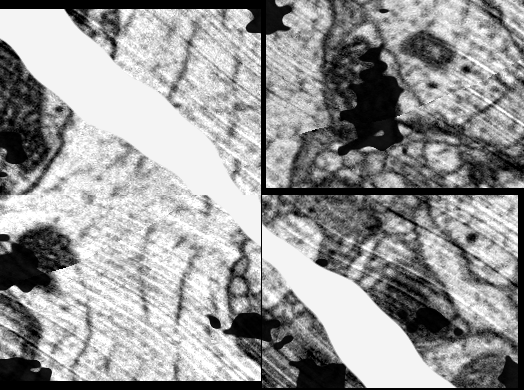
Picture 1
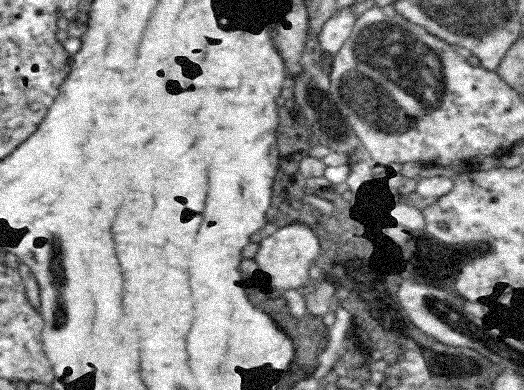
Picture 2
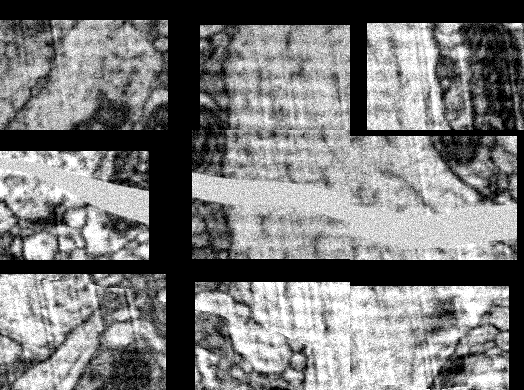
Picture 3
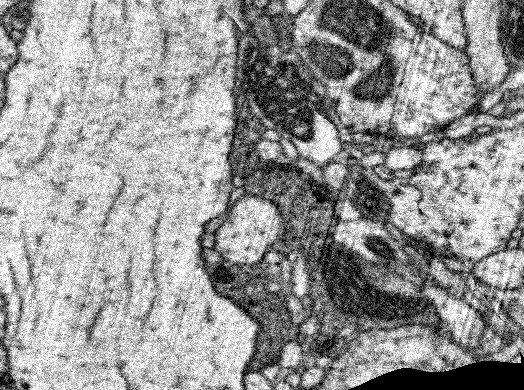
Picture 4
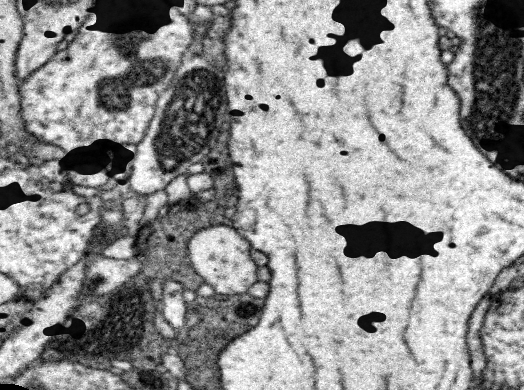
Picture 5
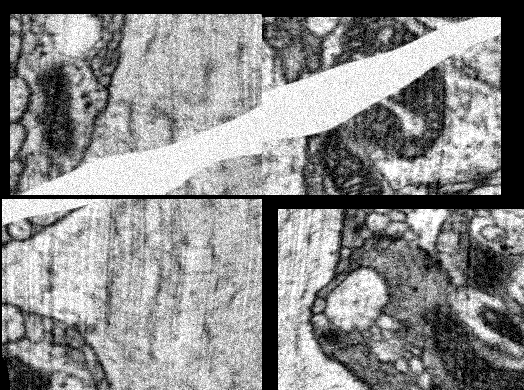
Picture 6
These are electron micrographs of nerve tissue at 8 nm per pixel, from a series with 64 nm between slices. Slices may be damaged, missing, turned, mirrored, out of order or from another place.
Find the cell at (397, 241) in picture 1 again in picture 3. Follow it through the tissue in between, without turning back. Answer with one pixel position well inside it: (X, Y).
(119, 335)

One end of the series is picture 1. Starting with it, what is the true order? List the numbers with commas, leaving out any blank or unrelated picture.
1, 3, 5, 4, 6, 2

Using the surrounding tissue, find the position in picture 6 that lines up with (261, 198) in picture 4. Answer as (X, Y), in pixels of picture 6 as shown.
(371, 264)

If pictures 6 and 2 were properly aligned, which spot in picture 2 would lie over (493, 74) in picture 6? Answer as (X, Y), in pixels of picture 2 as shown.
(493, 65)

